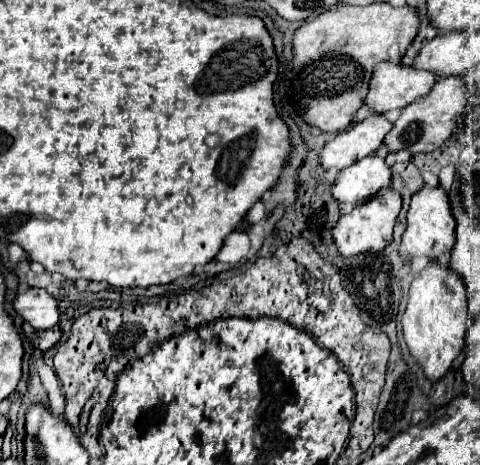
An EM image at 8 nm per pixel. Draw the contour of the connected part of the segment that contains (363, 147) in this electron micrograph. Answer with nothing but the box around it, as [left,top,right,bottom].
[320,114,392,168]

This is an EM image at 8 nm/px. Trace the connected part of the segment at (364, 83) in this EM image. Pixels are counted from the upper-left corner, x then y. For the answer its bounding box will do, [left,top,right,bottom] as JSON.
[292,2,420,132]

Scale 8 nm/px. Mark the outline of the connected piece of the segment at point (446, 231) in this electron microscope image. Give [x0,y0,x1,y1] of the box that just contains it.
[400,186,456,260]

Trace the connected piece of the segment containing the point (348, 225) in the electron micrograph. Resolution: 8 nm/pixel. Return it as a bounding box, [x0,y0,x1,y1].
[332,190,402,256]

